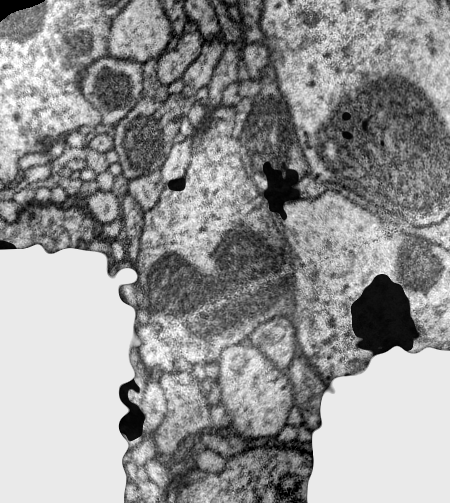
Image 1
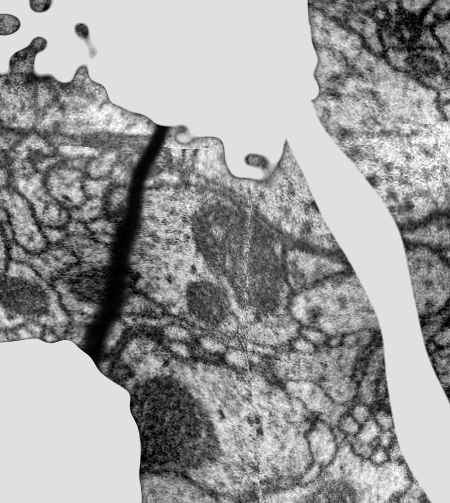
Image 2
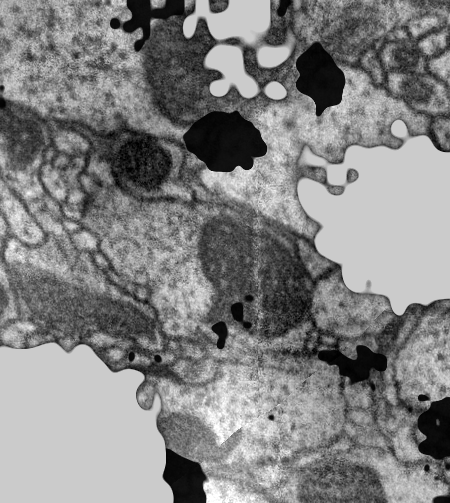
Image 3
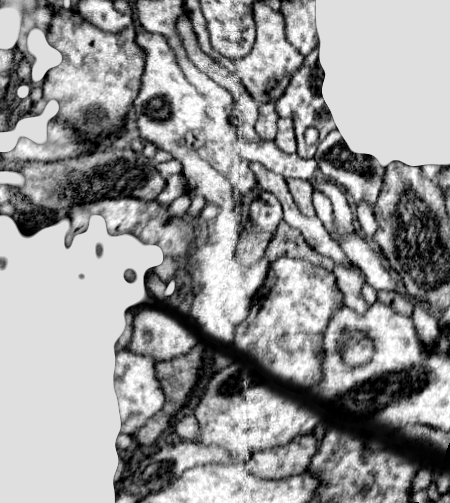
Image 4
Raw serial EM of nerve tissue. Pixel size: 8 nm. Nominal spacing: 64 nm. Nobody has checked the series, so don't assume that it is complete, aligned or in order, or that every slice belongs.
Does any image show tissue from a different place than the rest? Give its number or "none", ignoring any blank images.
4

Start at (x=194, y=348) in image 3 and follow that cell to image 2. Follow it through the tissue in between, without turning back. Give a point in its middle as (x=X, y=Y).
(x=211, y=346)

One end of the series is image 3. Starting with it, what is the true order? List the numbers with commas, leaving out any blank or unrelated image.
3, 2, 1

